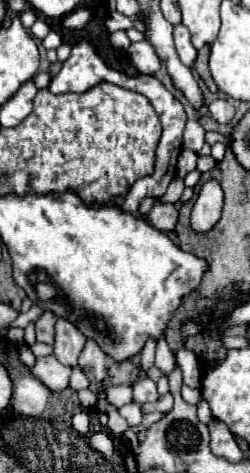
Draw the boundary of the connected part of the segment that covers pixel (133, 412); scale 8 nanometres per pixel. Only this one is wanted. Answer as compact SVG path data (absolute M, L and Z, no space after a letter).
M126 404L126 406L122 406L122 408L120 408L120 414L128 420L130 428L132 428L132 430L136 432L136 436L138 436L138 442L142 444L142 442L144 442L144 438L146 438L146 426L142 424L140 404L138 404L138 406L134 406L134 404Z

